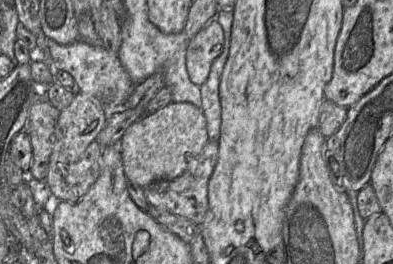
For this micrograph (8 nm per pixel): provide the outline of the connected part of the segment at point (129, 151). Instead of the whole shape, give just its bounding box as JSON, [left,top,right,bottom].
[119,101,208,188]

